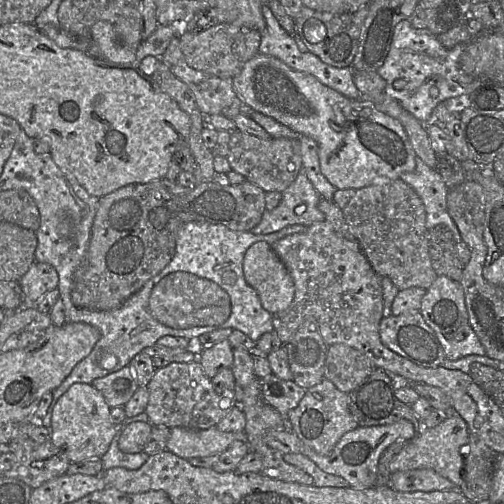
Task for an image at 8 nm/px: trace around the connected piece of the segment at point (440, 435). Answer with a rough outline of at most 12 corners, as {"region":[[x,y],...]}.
{"region":[[456,413],[424,428],[392,473],[431,469],[462,485],[470,432]]}

